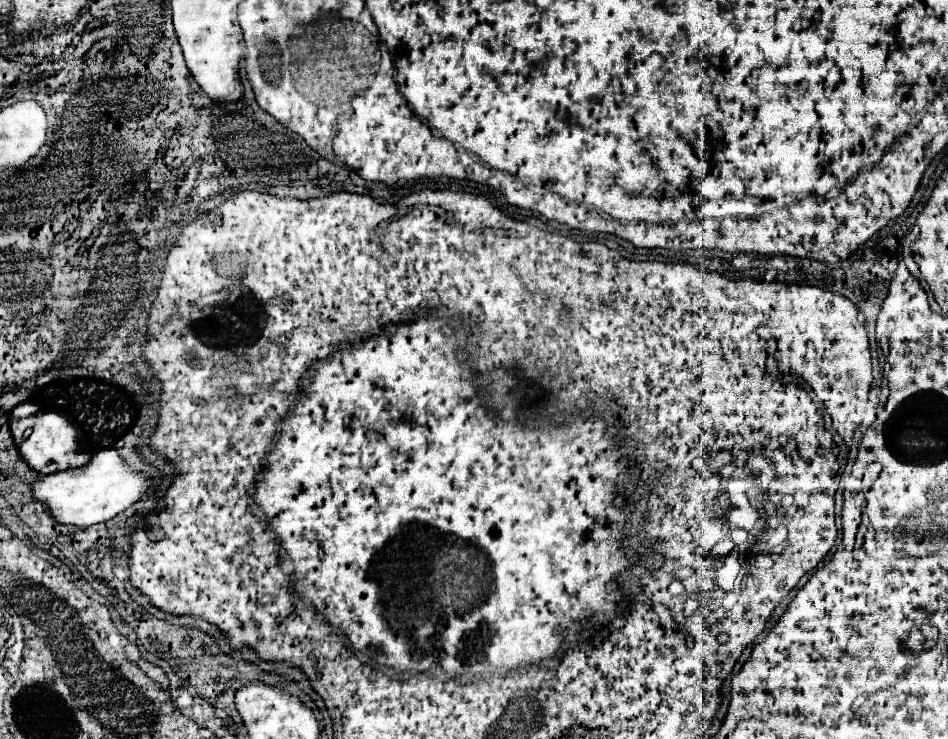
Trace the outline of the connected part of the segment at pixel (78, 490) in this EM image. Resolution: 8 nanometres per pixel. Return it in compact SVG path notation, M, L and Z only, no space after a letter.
M117 449L97 451L91 461L77 469L57 471L51 475L41 475L33 485L35 501L41 501L49 515L61 525L89 527L95 523L103 523L123 513L127 507L137 503L141 495L147 491L149 481L143 473L135 473L123 465Z

